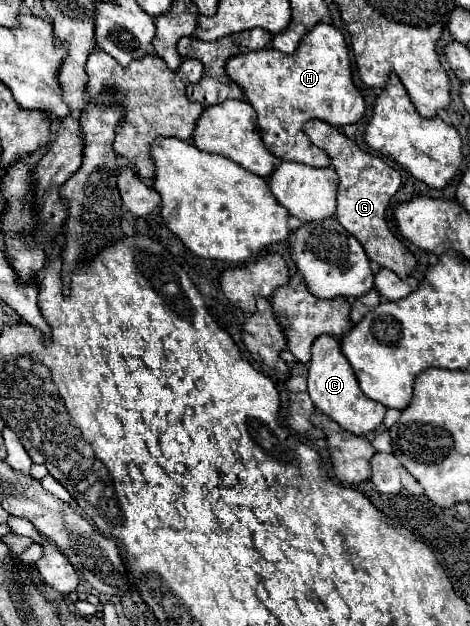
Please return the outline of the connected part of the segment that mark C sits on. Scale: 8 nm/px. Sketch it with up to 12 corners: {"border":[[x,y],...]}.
{"border":[[339,340],[311,346],[307,390],[317,410],[355,436],[387,412],[365,398]]}

